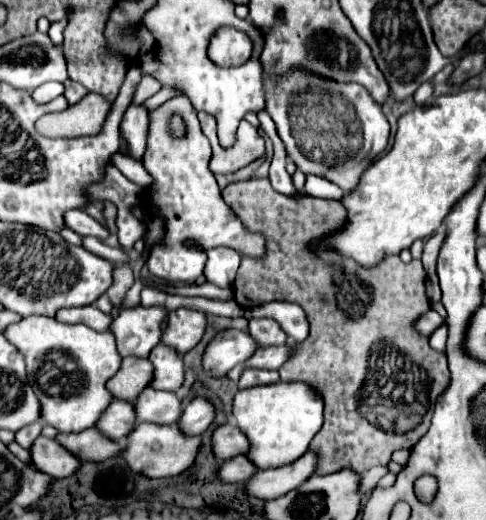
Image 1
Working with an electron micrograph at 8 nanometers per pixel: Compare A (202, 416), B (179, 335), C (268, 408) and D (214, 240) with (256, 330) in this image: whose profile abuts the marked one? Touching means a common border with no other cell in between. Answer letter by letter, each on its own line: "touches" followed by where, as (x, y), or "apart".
A: apart
B: apart
C: apart
D: apart

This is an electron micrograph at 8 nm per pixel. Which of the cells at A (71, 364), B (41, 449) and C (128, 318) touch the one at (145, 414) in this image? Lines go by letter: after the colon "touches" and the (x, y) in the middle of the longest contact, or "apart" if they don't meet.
A: apart
B: apart
C: apart

